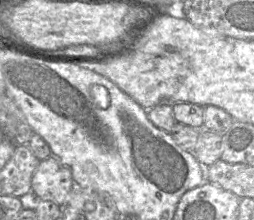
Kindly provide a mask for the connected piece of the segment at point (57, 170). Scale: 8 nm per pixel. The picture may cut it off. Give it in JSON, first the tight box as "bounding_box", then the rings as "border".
{"bounding_box":[31,155,74,204],"border":[[[53,155],[39,162],[31,179],[31,191],[40,199],[65,204],[74,189],[71,171]]]}

